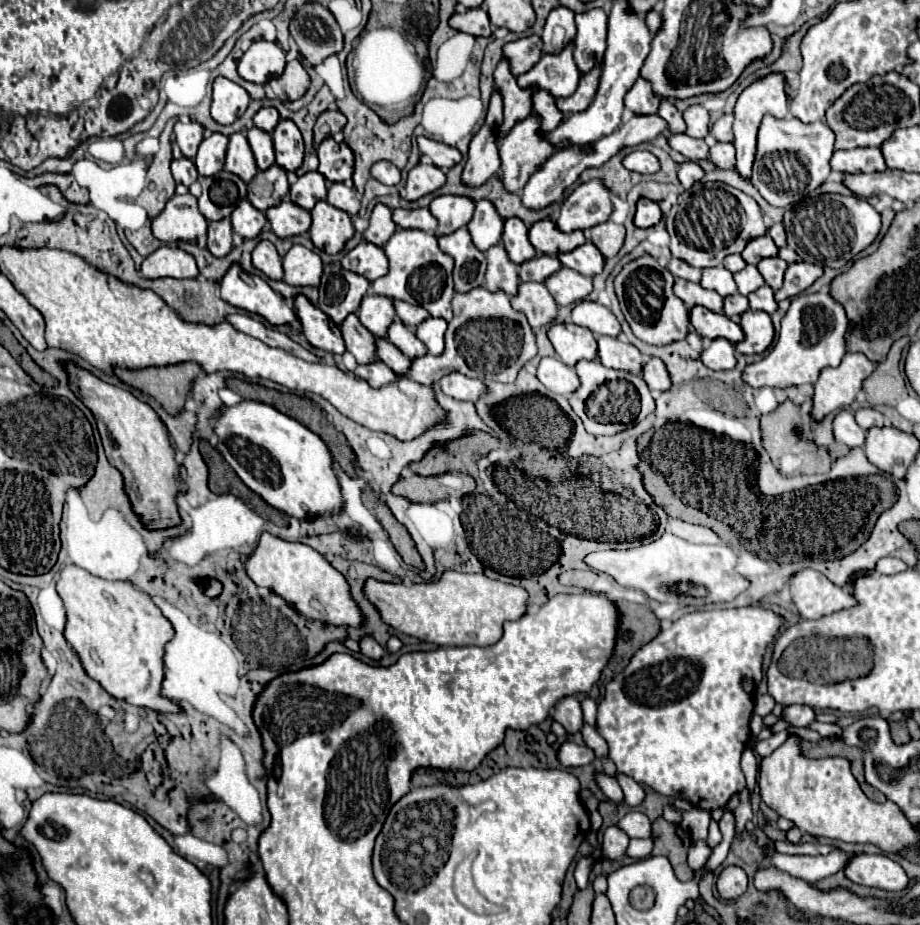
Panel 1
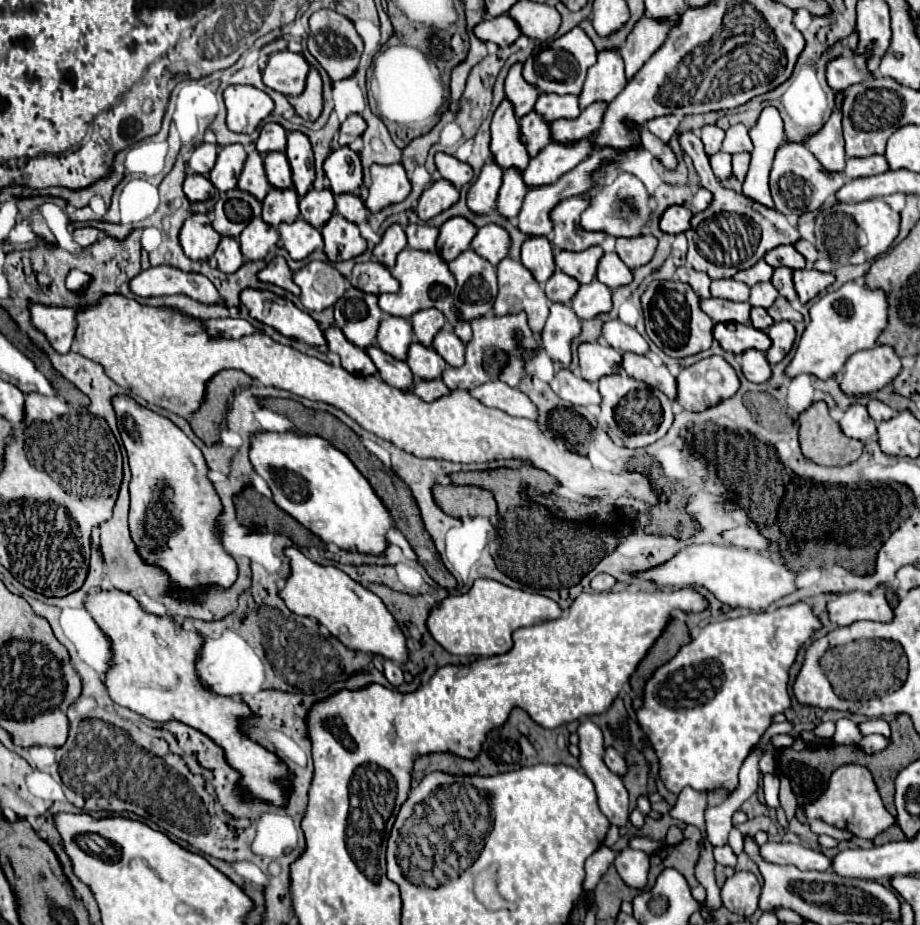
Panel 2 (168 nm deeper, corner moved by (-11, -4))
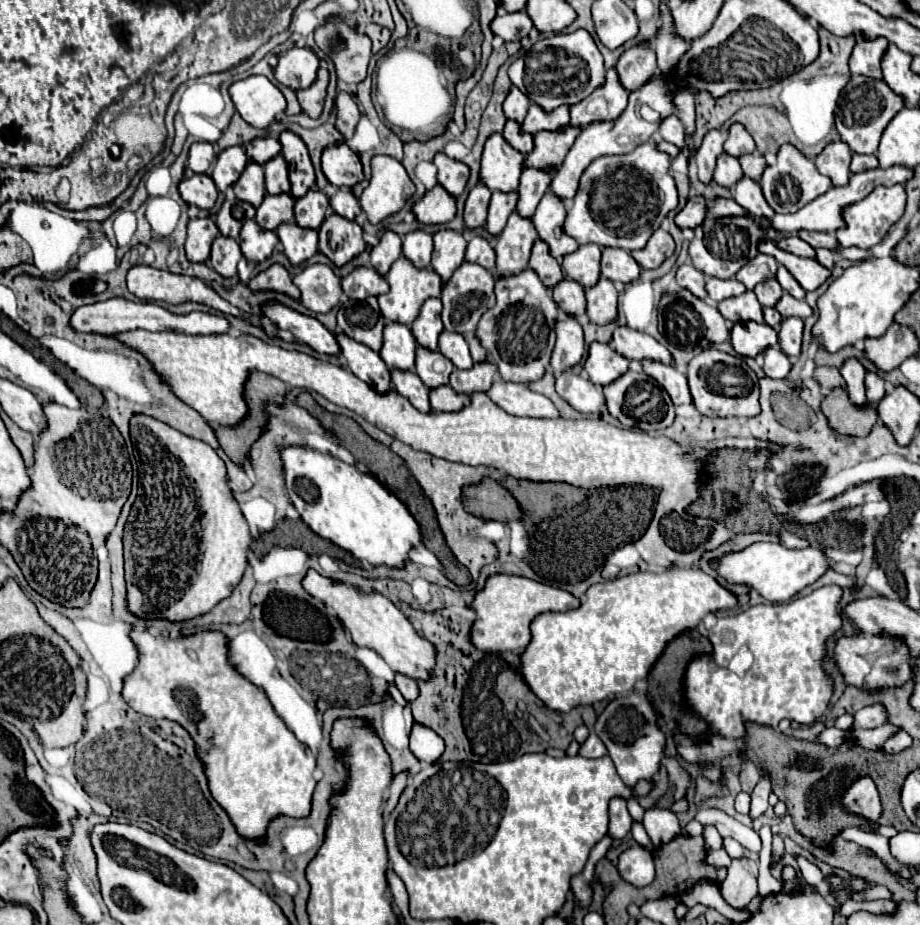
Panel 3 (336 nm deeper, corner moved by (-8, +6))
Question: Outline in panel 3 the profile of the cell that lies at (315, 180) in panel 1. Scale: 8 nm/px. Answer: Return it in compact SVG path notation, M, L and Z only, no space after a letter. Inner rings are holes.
M311 188L303 198L295 200L295 222L303 228L319 228L327 214L329 214L329 198L321 190Z

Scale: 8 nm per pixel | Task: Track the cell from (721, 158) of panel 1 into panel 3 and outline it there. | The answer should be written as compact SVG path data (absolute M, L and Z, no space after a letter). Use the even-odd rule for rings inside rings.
M755 152L755 154L743 154L739 156L739 164L743 168L745 176L751 176L753 180L759 180L763 174L763 168L767 166L767 160L763 154Z

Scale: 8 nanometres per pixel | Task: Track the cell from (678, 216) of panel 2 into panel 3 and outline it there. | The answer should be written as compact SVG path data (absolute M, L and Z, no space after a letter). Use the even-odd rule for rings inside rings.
M695 196L689 198L683 210L675 216L675 224L679 228L695 228L705 220L705 198Z

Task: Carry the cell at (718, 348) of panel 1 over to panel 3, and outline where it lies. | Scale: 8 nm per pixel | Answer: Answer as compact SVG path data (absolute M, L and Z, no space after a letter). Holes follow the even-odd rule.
M767 346L761 352L761 360L763 360L761 368L769 378L785 378L791 370L791 360L783 356L783 352L777 346Z

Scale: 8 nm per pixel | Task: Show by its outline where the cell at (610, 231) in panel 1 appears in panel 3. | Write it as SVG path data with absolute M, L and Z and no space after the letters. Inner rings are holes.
M655 230L651 234L651 238L647 240L645 248L641 250L633 250L629 252L635 262L641 266L641 268L657 268L665 258L669 258L671 254L675 252L675 242L673 238L669 236L669 232L665 230Z

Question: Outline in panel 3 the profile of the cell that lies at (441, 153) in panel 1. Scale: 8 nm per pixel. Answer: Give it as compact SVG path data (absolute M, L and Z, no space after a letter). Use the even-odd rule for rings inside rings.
M443 152L435 154L433 164L437 166L437 178L439 184L453 196L459 196L465 190L465 184L469 180L469 168L463 162L457 162L449 156L445 156Z

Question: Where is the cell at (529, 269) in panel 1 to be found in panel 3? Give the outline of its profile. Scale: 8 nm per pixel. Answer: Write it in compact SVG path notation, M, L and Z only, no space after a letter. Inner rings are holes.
M563 278L553 286L553 300L561 312L579 316L585 312L585 292L583 286L571 278Z

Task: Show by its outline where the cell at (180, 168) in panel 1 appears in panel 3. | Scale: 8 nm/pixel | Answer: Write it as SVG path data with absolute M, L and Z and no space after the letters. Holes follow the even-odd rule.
M193 174L191 178L181 180L179 192L187 204L195 204L199 208L211 208L217 200L217 186L207 174Z

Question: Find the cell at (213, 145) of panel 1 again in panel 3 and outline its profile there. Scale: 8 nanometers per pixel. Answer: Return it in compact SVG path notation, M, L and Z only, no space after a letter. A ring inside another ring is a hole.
M241 146L225 148L225 150L217 156L217 160L215 160L215 164L213 164L213 174L211 174L211 178L215 180L217 188L223 192L227 186L235 184L237 178L241 176L241 172L243 172L245 164L247 164L247 154L245 154L245 150L243 150Z

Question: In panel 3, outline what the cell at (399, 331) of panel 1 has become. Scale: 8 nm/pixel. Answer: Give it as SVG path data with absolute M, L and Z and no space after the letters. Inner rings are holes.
M417 346L415 372L427 388L437 388L439 384L447 384L447 376L453 372L453 364L441 352L431 352L423 346ZM437 366L441 366L441 370Z

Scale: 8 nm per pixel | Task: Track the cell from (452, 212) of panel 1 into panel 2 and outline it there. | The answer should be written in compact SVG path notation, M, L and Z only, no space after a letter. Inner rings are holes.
M462 216L450 218L440 228L436 250L438 250L438 254L442 254L442 260L448 264L454 258L458 258L458 254L462 254L462 250L470 248L474 234L476 234L476 228L466 218L462 218Z

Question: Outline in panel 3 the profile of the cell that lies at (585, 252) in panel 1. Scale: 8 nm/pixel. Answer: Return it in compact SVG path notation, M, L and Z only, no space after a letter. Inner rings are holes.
M603 248L601 256L601 276L613 282L631 282L639 276L641 266L621 248Z

